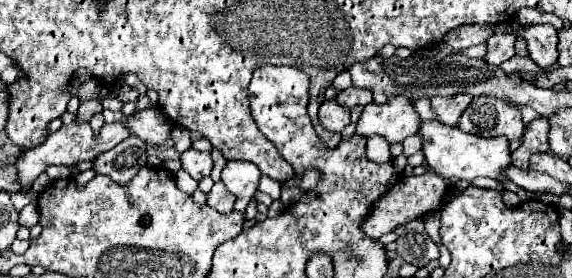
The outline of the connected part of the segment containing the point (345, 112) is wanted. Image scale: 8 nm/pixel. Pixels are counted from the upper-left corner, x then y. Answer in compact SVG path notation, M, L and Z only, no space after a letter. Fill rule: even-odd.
M328 100L328 102L322 102L318 110L318 118L320 118L320 124L330 132L342 132L342 128L350 124L350 110L336 104L334 100Z

